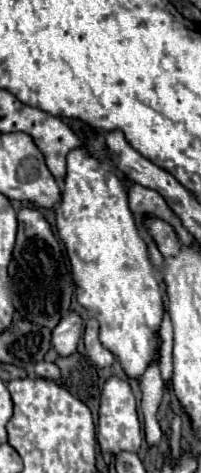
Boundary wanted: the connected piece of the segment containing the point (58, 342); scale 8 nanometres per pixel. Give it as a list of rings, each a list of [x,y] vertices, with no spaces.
[[[70,312],[66,314],[66,318],[62,318],[62,322],[58,322],[58,326],[52,330],[52,346],[58,350],[60,356],[76,352],[82,328],[82,316],[78,312]]]

